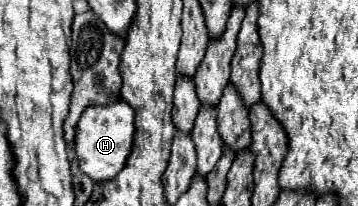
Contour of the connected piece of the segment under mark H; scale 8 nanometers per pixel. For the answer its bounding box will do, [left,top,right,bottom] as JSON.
[75,101,135,181]

